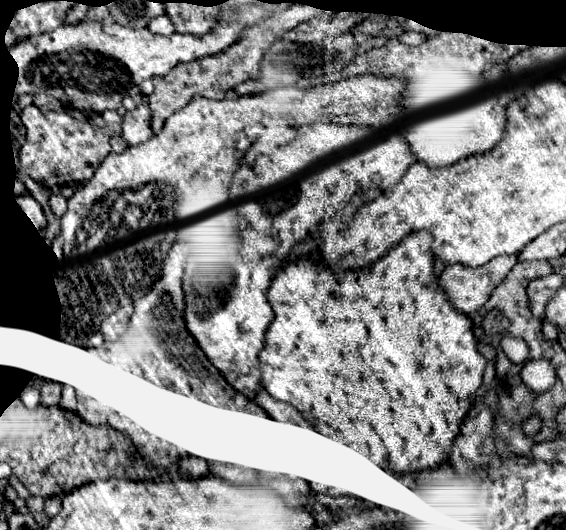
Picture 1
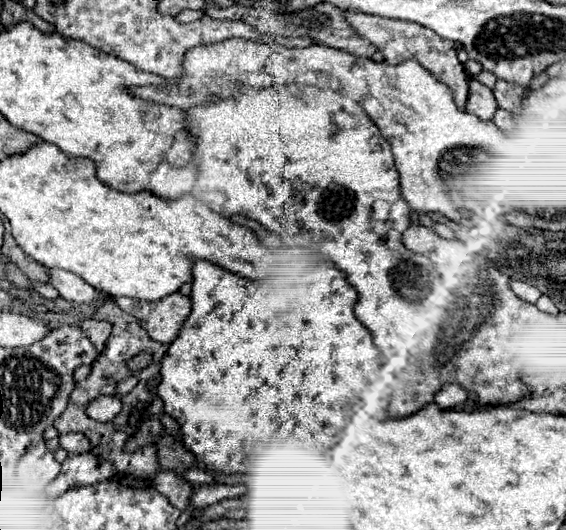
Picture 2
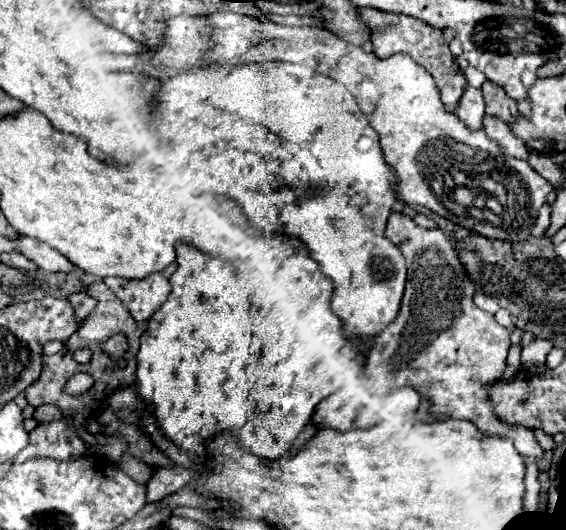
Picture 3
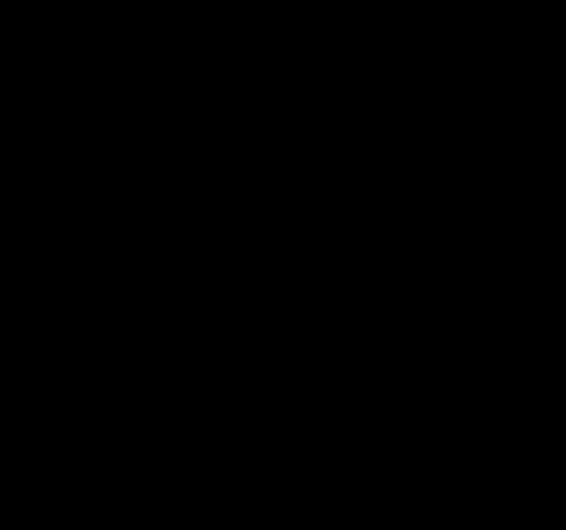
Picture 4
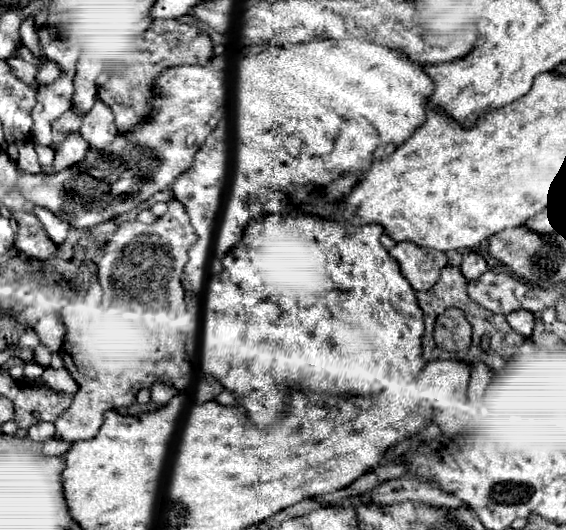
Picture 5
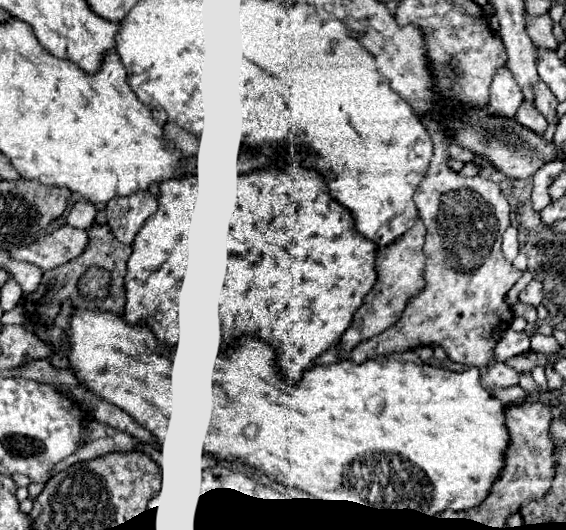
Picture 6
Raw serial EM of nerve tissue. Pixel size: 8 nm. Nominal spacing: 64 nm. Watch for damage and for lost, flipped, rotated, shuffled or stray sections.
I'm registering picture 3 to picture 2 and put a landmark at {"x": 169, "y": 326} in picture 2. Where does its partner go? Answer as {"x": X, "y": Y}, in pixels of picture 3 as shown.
{"x": 149, "y": 310}

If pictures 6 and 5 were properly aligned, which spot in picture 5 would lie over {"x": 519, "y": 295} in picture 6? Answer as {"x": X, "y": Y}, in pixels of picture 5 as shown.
{"x": 58, "y": 333}

